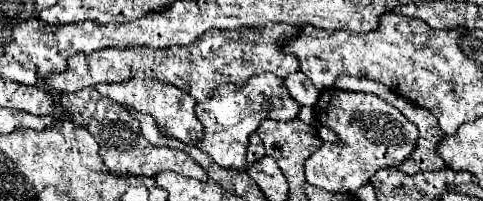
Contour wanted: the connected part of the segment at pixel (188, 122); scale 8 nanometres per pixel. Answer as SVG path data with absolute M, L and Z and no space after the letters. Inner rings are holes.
M128 79L124 83L112 83L112 85L96 85L100 95L110 97L112 101L120 103L120 105L128 105L134 107L140 113L148 113L156 119L158 127L162 131L166 131L170 137L188 143L188 145L196 145L202 139L202 123L196 119L194 115L194 105L196 101L182 89L168 85L168 83L160 83L160 81L150 81L150 79Z

